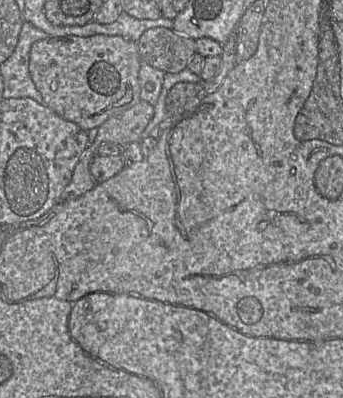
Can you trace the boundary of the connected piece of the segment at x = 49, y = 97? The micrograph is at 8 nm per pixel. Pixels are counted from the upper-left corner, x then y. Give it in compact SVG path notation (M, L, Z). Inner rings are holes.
M121 36L48 37L32 44L29 71L44 103L85 131L137 104L140 99L137 42Z

